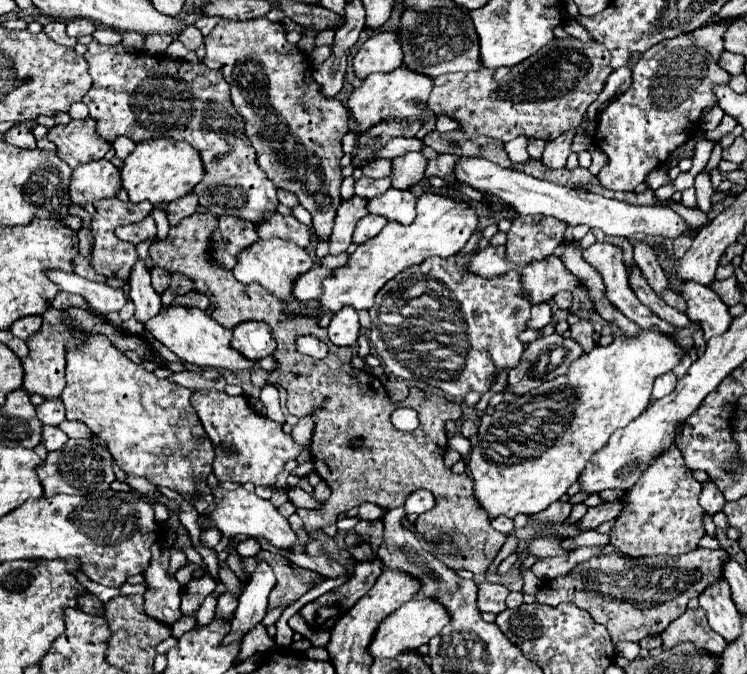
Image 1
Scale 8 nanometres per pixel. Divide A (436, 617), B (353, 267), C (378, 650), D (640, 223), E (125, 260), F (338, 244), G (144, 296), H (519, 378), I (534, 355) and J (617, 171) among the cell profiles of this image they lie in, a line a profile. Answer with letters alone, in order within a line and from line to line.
A C
B
D
E
F
G
H I
J

